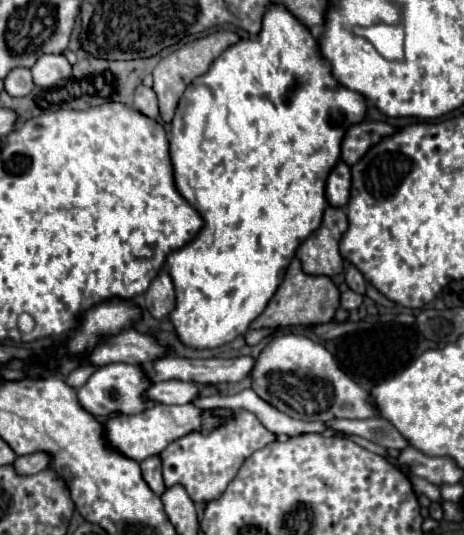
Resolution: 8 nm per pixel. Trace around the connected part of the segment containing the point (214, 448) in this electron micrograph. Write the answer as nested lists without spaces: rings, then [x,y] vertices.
[[[213,409],[213,415],[221,419],[221,423],[211,431],[211,433],[201,433],[201,431],[191,431],[179,439],[175,439],[173,443],[169,443],[161,453],[161,471],[163,471],[163,479],[167,487],[173,485],[183,485],[189,493],[189,497],[195,503],[209,503],[213,499],[219,499],[225,491],[225,487],[229,485],[229,481],[233,481],[233,477],[237,475],[237,471],[241,469],[243,461],[257,449],[263,449],[267,443],[275,441],[275,435],[271,431],[267,431],[263,427],[263,423],[249,411],[245,409]]]

